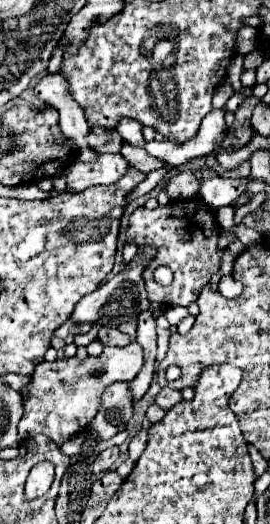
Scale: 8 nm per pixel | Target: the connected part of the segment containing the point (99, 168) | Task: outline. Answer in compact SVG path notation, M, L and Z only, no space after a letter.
M113 153L99 155L91 163L75 161L75 165L71 165L65 171L67 191L77 193L77 191L83 191L83 189L93 187L93 185L111 185L125 171L127 171L127 163L123 161L123 157L119 153L117 155L113 155Z

